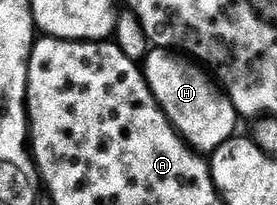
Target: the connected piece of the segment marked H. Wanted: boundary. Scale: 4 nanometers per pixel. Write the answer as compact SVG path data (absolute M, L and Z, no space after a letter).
M155 48L143 59L141 69L157 104L165 112L167 119L175 125L175 131L183 137L183 141L192 150L204 156L210 156L217 148L221 148L221 144L236 137L235 125L240 125L241 122L239 113L235 111L227 95L223 93L218 81L202 65L196 64L190 57L174 50Z

